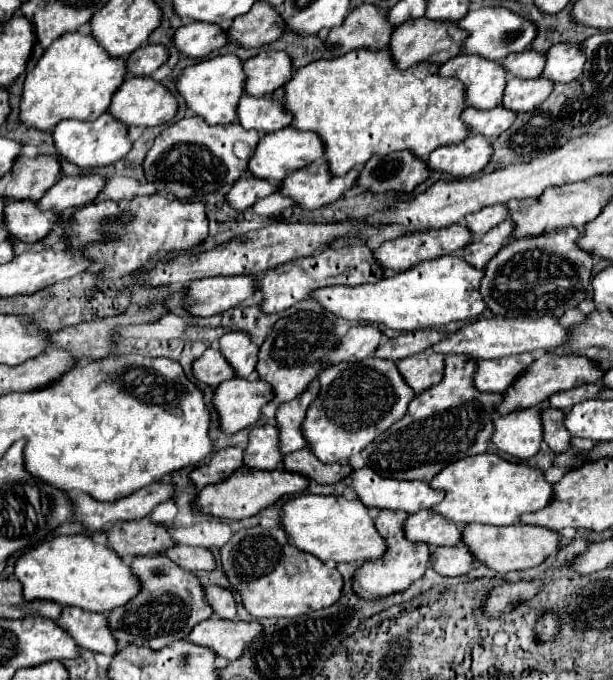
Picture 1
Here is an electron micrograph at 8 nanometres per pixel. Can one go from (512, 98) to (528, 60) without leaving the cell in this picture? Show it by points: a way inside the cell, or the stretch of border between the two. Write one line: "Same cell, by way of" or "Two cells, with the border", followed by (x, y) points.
Two cells, with the border (509, 77), (519, 78), (522, 80), (531, 80), (539, 78), (541, 76)

